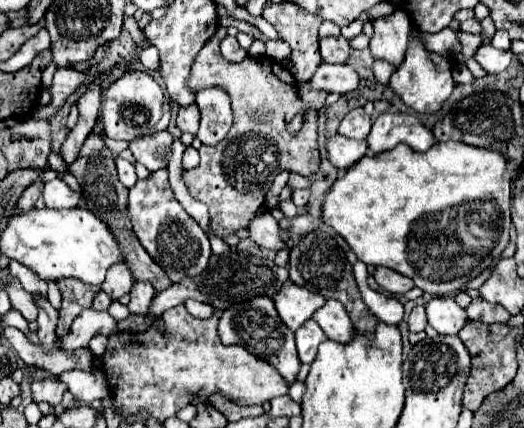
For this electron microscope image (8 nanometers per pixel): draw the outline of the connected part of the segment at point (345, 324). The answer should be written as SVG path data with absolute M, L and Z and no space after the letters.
M328 300L322 308L318 308L318 312L314 312L312 320L318 322L330 340L348 342L352 336L352 322L338 300Z

